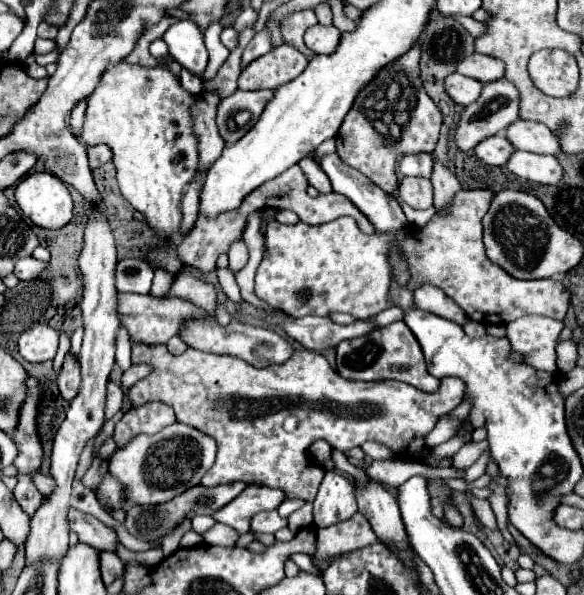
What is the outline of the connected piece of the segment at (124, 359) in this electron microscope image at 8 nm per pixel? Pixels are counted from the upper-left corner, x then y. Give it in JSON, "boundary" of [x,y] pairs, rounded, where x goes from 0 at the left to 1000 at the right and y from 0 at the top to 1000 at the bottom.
{"boundary":[[[205,550],[199,571],[197,605],[211,625],[226,612],[224,580],[219,558],[212,550]]]}

